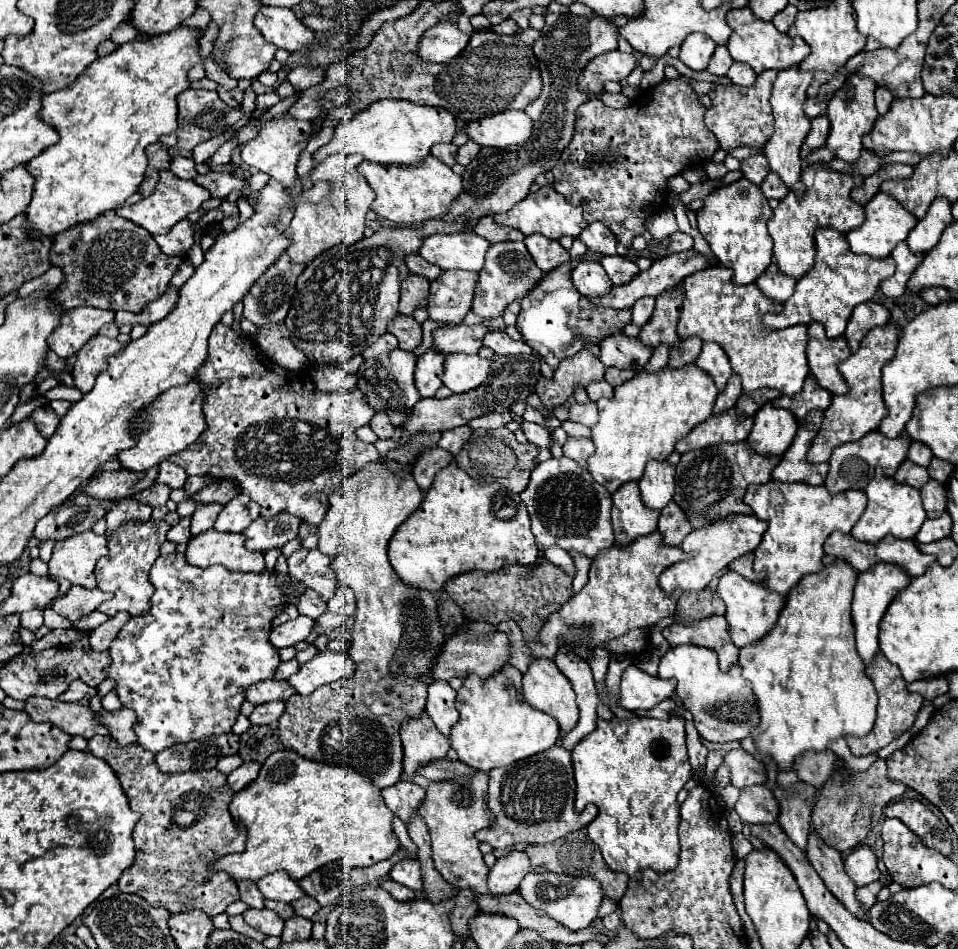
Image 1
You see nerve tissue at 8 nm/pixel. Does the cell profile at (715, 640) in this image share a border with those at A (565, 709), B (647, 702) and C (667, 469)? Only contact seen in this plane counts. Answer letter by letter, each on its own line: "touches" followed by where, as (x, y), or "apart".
A: apart
B: apart
C: apart

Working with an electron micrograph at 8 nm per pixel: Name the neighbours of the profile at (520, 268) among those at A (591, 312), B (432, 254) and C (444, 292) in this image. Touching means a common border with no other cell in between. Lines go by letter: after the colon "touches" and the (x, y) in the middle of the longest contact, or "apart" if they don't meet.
A: touches (533, 288)
B: touches (484, 258)
C: touches (474, 290)

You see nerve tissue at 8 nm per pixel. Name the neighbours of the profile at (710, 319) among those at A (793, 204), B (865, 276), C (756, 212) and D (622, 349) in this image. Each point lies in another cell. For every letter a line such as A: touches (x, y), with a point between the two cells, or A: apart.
A: apart
B: touches (778, 329)
C: touches (732, 276)
D: apart

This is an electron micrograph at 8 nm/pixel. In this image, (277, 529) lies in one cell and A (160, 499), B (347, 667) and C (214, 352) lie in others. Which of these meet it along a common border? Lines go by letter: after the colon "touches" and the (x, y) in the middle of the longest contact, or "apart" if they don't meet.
A: apart
B: apart
C: touches (281, 512)

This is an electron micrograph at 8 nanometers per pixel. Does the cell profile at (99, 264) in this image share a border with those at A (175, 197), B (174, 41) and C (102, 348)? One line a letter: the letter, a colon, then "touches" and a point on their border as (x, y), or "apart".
A: touches (134, 224)
B: touches (83, 224)
C: apart

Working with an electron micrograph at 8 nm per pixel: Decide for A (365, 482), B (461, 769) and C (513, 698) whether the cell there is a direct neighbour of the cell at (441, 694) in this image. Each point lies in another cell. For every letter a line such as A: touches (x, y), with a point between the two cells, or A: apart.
A: touches (426, 696)
B: apart
C: touches (457, 711)

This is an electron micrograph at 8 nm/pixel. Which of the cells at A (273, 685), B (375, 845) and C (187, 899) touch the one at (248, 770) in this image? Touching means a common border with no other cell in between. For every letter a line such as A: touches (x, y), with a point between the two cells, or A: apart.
A: apart
B: touches (251, 782)
C: touches (229, 785)

